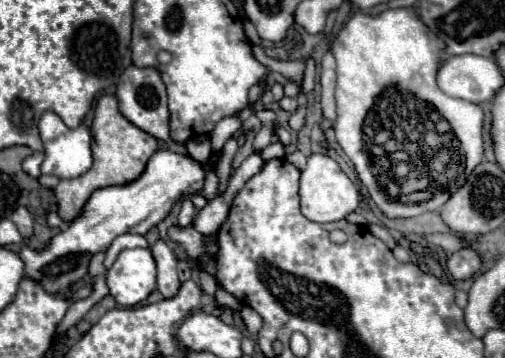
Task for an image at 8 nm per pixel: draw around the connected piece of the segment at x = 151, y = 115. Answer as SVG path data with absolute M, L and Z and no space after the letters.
M126 67L124 73L120 75L118 79L118 85L116 85L116 97L120 101L120 111L122 115L132 121L136 127L140 127L142 131L150 133L152 137L156 139L162 139L168 148L174 149L176 153L188 155L185 146L175 143L170 139L170 131L168 131L168 105L166 105L166 87L160 79L160 73L156 69L140 69L140 67Z

